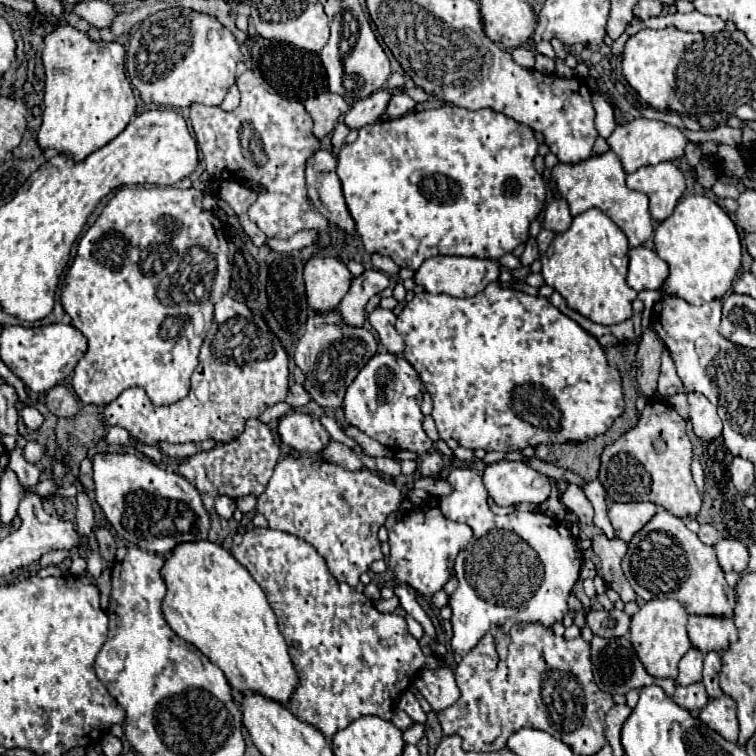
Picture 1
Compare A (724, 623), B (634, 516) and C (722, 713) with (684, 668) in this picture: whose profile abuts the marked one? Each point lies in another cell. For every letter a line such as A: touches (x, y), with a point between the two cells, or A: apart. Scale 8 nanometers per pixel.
A: touches (699, 649)
B: apart
C: apart

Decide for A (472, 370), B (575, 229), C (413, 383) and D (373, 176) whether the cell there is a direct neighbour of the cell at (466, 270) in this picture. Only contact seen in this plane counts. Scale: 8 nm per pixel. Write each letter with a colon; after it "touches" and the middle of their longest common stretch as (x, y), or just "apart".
A: touches (458, 296)
B: apart
C: apart
D: touches (457, 256)

